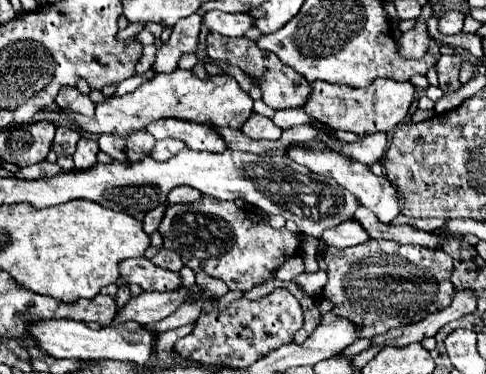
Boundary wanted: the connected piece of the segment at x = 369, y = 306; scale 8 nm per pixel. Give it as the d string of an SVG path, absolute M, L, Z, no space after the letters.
M370 239L364 245L348 247L348 249L336 249L328 247L324 261L328 265L328 283L324 287L324 297L334 303L334 313L340 313L348 317L350 321L356 321L362 325L362 337L374 337L378 333L384 333L392 327L410 325L416 321L422 321L426 315L444 309L452 299L452 271L454 261L444 251L432 253L420 245L396 245L394 241L378 241Z

